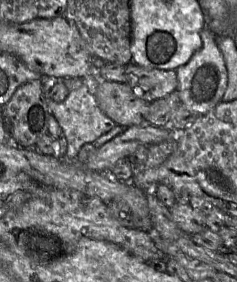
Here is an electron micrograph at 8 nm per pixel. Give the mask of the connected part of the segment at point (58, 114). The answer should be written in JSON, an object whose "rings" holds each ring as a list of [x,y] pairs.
{"rings":[[[95,73],[82,78],[82,86],[70,91],[63,102],[55,102],[46,97],[46,105],[50,113],[55,117],[67,139],[65,159],[75,161],[81,147],[87,143],[93,143],[101,135],[109,132],[116,123],[111,120],[100,108],[97,101],[97,88],[101,80]]]}

